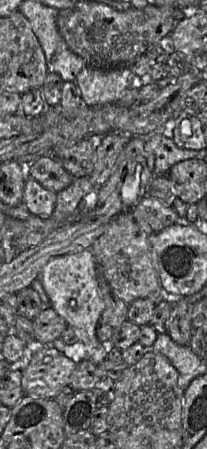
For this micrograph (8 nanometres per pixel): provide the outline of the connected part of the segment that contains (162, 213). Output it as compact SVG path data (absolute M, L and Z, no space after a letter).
M150 196L141 199L130 212L136 223L147 234L156 234L180 222L180 217L172 206Z

